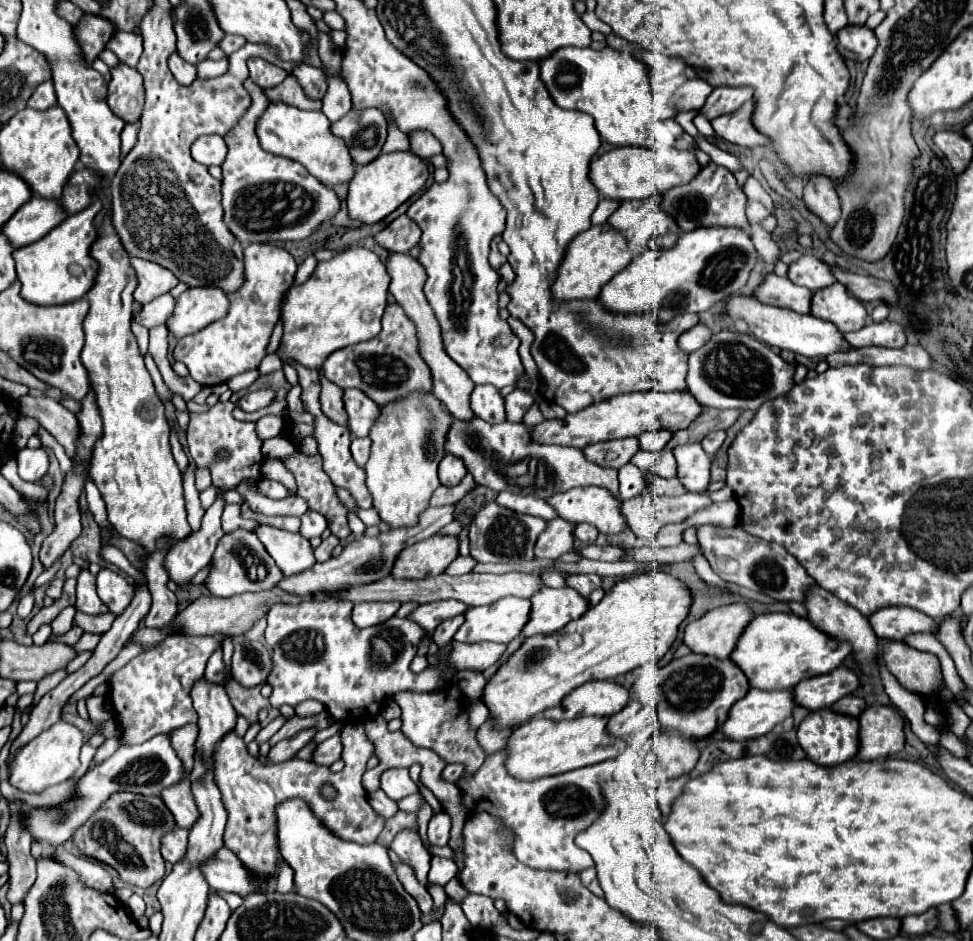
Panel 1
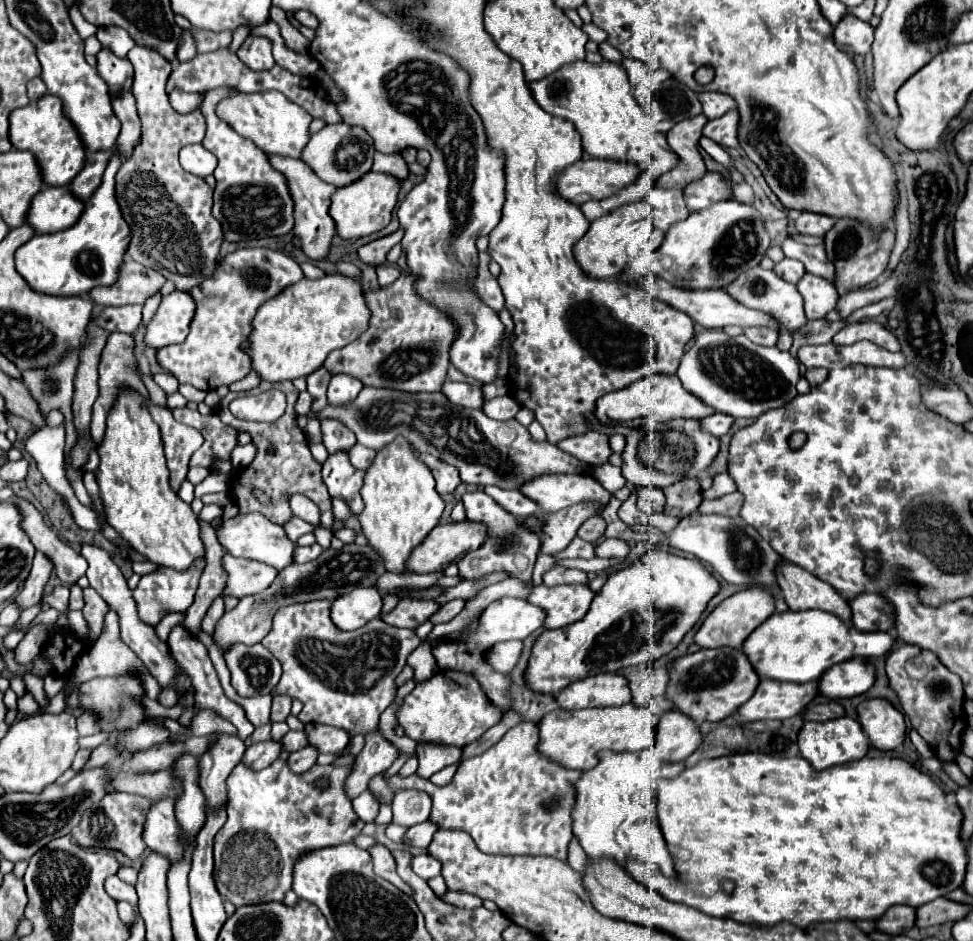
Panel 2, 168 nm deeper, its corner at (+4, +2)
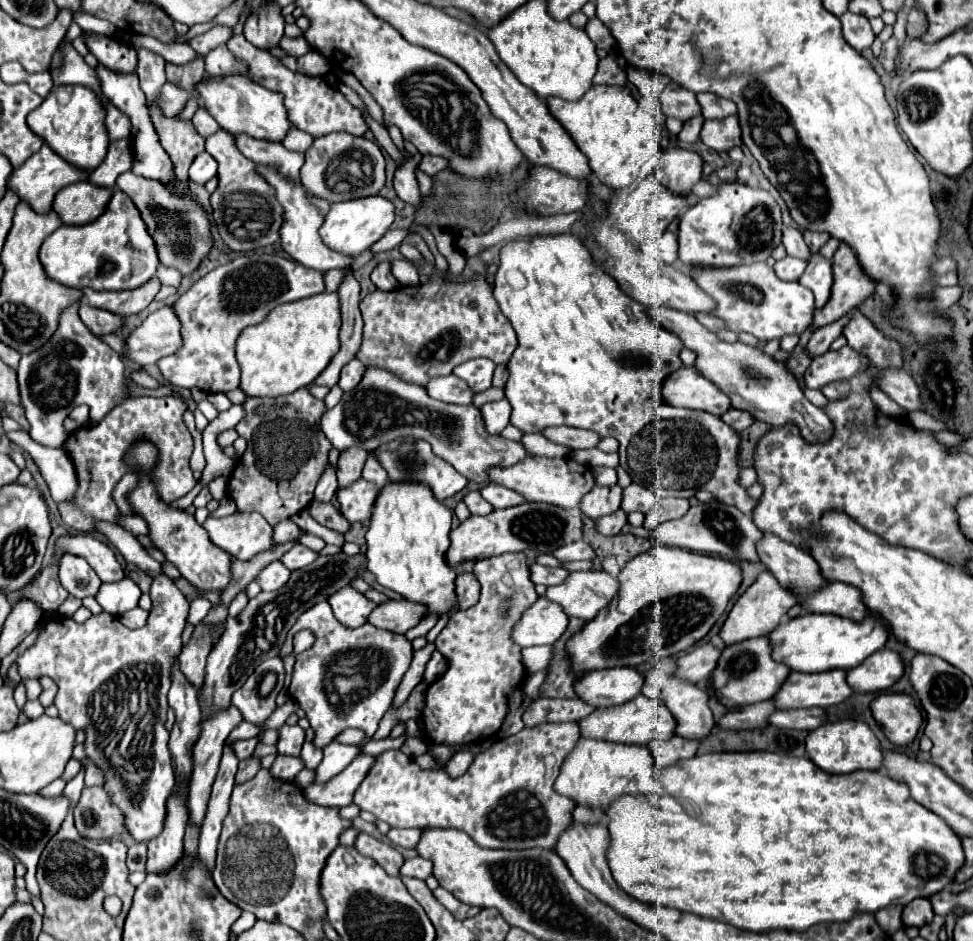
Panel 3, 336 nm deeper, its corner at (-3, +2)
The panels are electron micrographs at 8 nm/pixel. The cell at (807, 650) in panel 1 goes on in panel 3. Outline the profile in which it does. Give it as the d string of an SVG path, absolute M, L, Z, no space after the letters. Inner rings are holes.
M804 612L802 616L786 620L768 634L772 658L794 672L828 672L828 668L850 670L876 650L884 648L886 638L888 630L874 616L868 616L862 622L852 622L848 618L816 612Z

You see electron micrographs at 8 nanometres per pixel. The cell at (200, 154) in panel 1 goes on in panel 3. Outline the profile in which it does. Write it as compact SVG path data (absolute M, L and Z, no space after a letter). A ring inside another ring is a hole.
M202 152L190 166L190 180L196 184L206 184L210 178L216 176L216 168L216 160L208 152Z

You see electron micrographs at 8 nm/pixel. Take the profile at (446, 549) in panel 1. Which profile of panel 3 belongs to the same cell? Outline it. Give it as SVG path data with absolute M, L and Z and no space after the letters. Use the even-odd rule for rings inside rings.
M526 502L514 508L494 510L486 516L470 516L450 532L450 548L446 560L456 566L466 560L500 556L504 552L554 552L556 548L582 538L582 516L578 510L564 510L552 504Z

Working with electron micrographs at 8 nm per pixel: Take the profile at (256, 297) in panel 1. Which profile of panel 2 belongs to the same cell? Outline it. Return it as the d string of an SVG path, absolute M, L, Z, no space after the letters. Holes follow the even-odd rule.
M241 248L227 254L209 280L189 290L195 300L189 336L177 346L157 350L157 362L165 372L173 374L179 384L191 384L205 392L207 388L215 390L245 378L249 374L249 356L241 352L241 344L245 336L249 336L249 322L257 308L303 278L301 266L291 256L269 248Z

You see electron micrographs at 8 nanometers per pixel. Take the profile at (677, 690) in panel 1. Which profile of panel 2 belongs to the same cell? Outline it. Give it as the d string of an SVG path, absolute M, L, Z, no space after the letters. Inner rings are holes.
M717 648L717 650L699 650L671 662L673 680L667 688L667 698L677 710L687 712L695 722L719 722L737 712L745 704L755 688L759 686L759 674L745 656L741 648Z

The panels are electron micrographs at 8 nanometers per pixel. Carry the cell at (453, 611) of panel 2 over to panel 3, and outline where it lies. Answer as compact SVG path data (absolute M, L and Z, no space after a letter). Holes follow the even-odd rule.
M462 574L456 578L456 596L458 596L458 610L468 610L478 602L480 584L472 574Z

